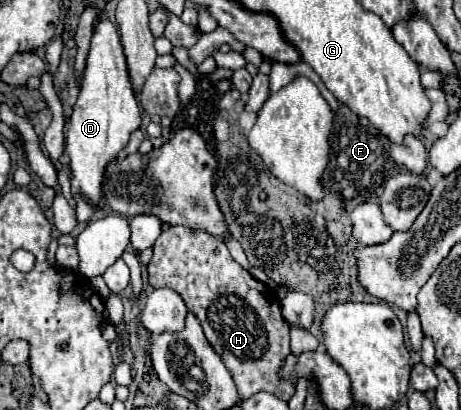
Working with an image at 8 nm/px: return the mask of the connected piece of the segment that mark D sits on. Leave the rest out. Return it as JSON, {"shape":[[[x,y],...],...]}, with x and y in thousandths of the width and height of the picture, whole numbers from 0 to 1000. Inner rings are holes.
{"shape":[[[213,46],[204,56],[200,110],[187,144],[174,232],[161,256],[161,276],[148,295],[143,320],[143,363],[152,373],[152,407],[156,407],[152,441],[156,441],[156,471],[169,495],[165,529],[174,544],[195,539],[204,520],[200,495],[226,490],[221,480],[226,407],[269,363],[269,354],[282,339],[282,324],[299,310],[304,310],[304,271],[286,202],[278,193],[278,163],[256,71],[243,66],[243,51]],[[187,485],[195,485],[200,495],[191,495]]]}

